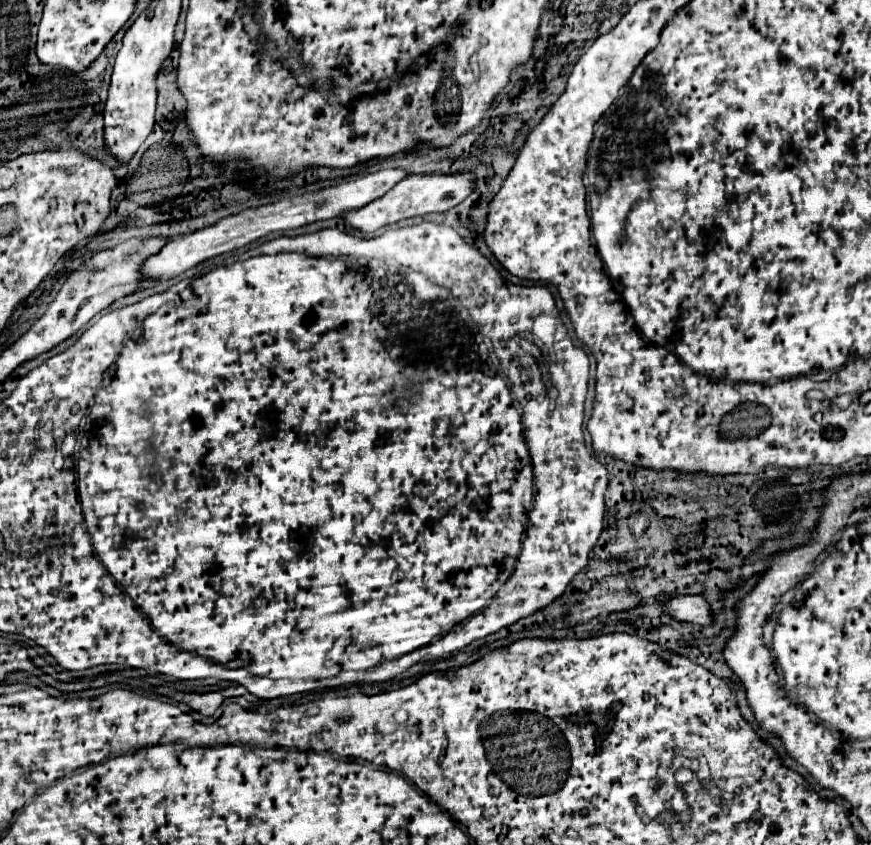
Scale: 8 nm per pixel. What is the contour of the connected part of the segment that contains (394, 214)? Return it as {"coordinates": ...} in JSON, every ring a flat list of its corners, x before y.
{"coordinates":[[462,173,408,175,396,187,392,187,386,195,368,203,360,211,346,213,344,219,348,225,352,225,354,229,368,235,368,233,374,233,374,231,386,227,386,225,398,223,402,219,420,217,420,215,428,215,428,213,444,213,444,211,456,207,458,203,462,203,474,189,476,189,476,177,474,175,462,175]]}

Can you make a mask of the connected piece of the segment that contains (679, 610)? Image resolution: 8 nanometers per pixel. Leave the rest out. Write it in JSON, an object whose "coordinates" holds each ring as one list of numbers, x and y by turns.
{"coordinates":[[680,595,666,599,664,609,678,621,696,623,696,625,712,625,712,609,702,595]]}

